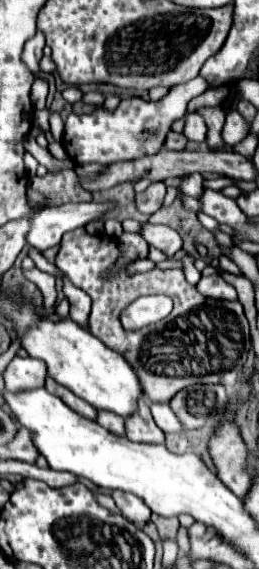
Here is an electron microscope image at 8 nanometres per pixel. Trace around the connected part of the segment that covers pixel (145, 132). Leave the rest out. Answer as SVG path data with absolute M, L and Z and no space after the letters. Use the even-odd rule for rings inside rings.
M195 77L185 85L171 87L169 93L159 101L143 101L143 99L125 99L113 113L97 109L89 115L75 115L71 113L65 119L65 133L63 133L63 147L73 163L117 163L125 159L139 159L143 155L155 155L163 149L165 135L173 121L187 113L187 103L205 93L209 89L209 81L203 77Z

